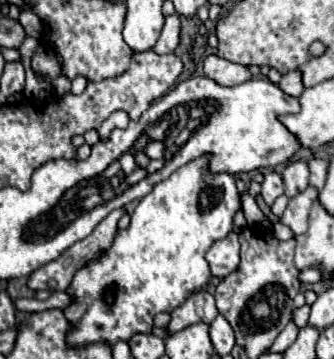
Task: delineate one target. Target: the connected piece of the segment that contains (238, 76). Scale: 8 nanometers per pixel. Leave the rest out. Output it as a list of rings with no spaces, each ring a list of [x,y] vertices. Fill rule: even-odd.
[[[216,54],[206,56],[204,74],[210,80],[214,80],[216,84],[222,84],[222,86],[236,86],[236,84],[242,84],[242,82],[250,80],[248,66],[224,60],[224,58],[216,56]]]

